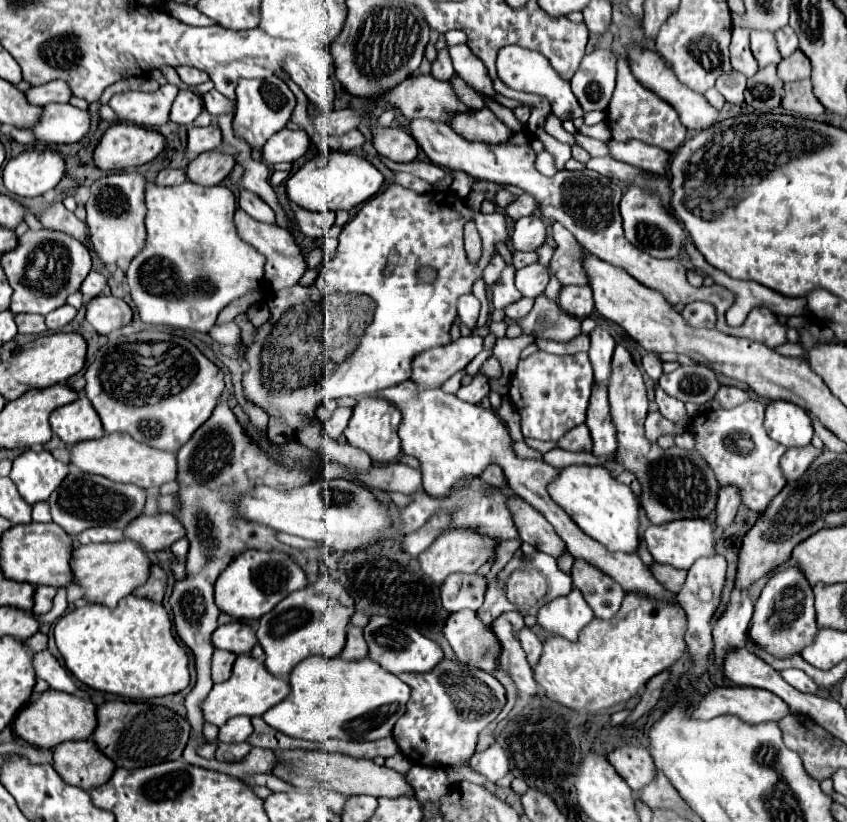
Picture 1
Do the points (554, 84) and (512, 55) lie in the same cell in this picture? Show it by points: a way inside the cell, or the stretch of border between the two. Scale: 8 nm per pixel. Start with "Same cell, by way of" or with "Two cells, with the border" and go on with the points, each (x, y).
Same cell, by way of (530, 70)

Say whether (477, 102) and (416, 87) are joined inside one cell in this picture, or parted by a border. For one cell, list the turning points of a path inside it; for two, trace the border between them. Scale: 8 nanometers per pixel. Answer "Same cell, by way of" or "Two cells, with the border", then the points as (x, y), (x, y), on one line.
Two cells, with the border (450, 81), (451, 86), (455, 91), (455, 94), (461, 99), (461, 102), (465, 104), (465, 106), (471, 108), (471, 110)

